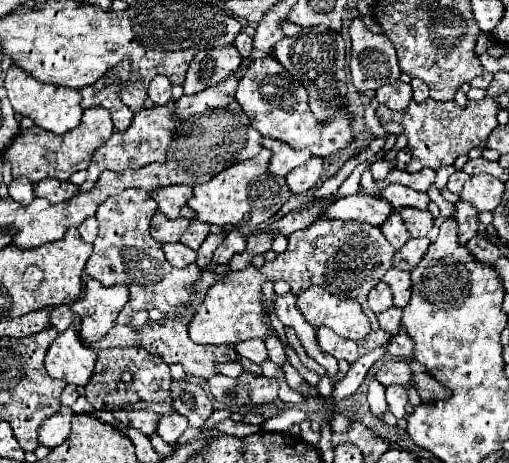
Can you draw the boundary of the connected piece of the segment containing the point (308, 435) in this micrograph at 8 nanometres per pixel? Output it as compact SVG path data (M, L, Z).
M304 420L301 422L301 438L308 444L316 447L321 436L320 433L315 432L310 428L310 424L310 420Z

